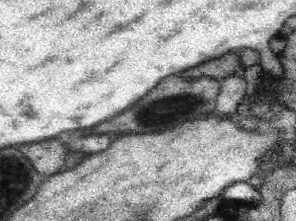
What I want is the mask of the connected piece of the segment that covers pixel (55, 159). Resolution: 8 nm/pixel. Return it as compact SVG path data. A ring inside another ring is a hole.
M55 137L39 143L21 144L19 148L32 162L39 174L54 175L63 166L67 155L67 146Z

